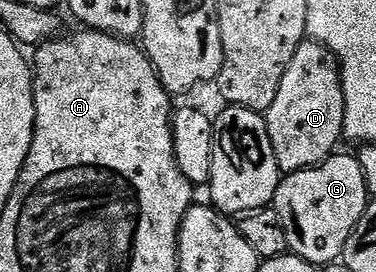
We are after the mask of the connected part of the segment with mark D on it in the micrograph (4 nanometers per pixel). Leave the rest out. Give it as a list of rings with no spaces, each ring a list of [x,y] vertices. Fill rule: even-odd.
[[[307,39],[300,47],[296,47],[296,55],[292,55],[292,63],[288,63],[284,79],[280,79],[280,91],[276,91],[276,100],[272,102],[272,107],[266,110],[264,116],[268,127],[268,139],[272,139],[272,151],[276,151],[276,163],[283,174],[295,173],[318,165],[339,148],[338,140],[341,142],[344,137],[342,71],[338,67],[337,57],[327,45]]]

